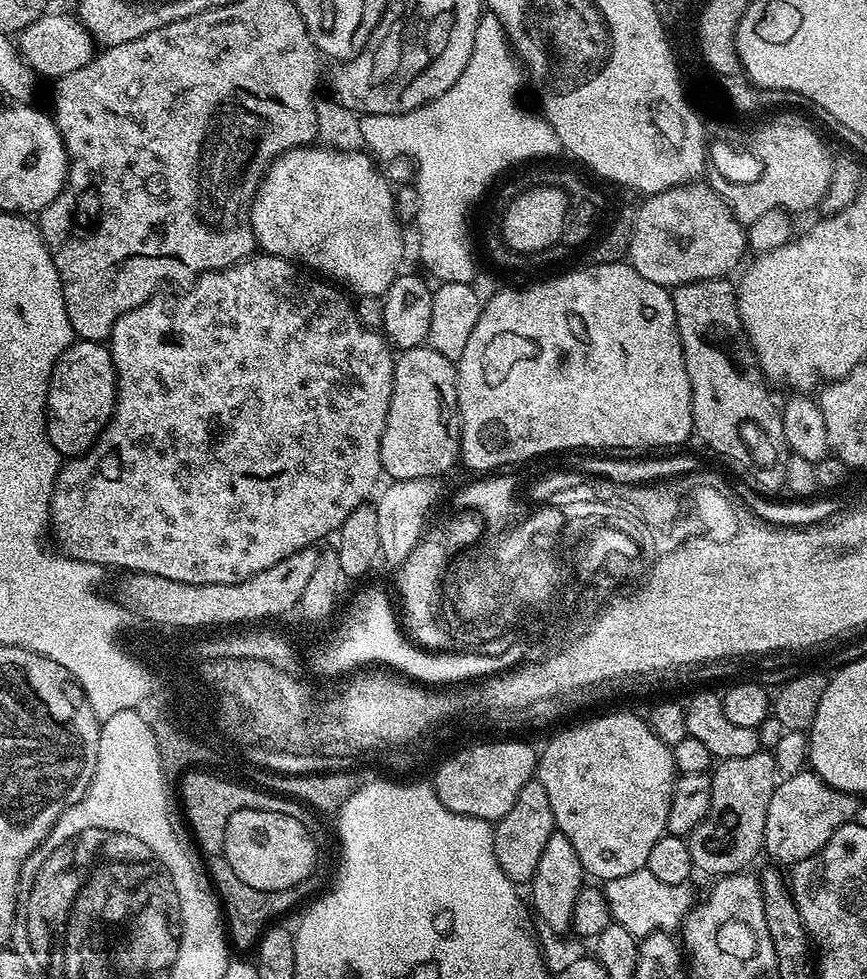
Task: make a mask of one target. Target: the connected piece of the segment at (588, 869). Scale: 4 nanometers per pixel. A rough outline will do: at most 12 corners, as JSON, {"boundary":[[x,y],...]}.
{"boundary":[[608,712],[538,756],[557,829],[600,882],[668,831],[671,747]]}

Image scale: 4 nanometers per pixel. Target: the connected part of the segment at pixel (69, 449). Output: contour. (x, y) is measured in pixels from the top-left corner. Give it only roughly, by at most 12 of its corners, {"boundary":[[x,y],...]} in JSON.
{"boundary":[[77,339],[48,387],[61,457],[91,453],[116,411],[111,351]]}

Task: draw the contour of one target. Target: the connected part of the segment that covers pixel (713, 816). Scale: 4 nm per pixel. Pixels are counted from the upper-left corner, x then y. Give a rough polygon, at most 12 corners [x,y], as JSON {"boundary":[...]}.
{"boundary":[[776,760],[711,769],[710,810],[686,838],[697,873],[735,876],[764,847]]}

